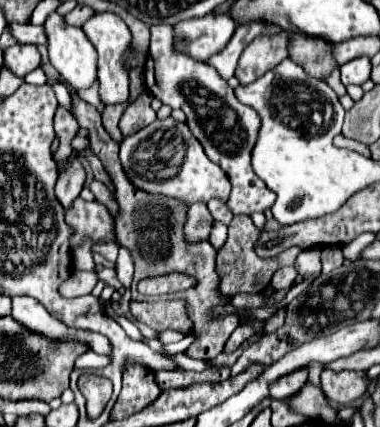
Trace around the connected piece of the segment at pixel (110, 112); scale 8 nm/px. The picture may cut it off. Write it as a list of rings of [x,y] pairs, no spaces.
[[[114,105],[114,107],[106,107],[102,111],[102,125],[110,133],[110,137],[114,141],[118,141],[118,143],[124,139],[124,136],[120,133],[120,129],[118,129],[118,121],[120,121],[120,115],[122,115],[124,107],[126,105]]]

